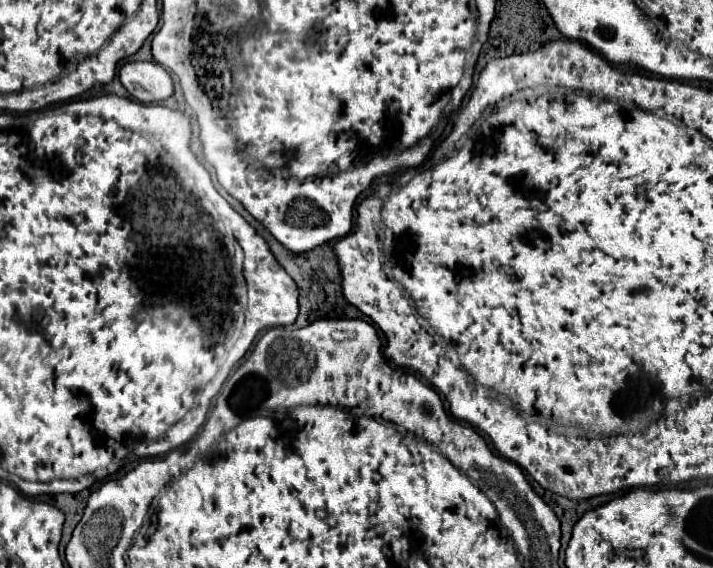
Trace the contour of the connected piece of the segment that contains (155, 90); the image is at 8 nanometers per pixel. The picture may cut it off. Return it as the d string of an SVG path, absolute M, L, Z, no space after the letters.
M127 63L119 71L119 79L123 87L143 103L169 99L175 91L173 79L157 63Z

